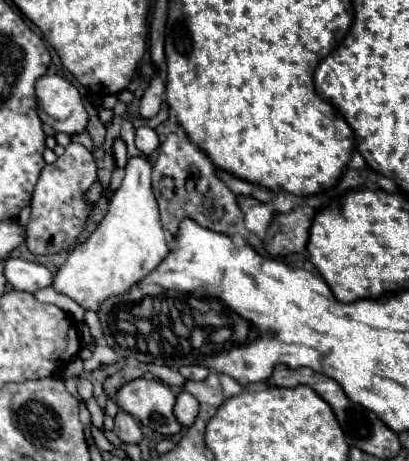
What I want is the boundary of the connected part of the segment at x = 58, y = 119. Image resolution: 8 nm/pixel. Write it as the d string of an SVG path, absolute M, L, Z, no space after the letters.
M45 74L37 80L37 104L41 122L49 124L55 132L79 134L87 126L87 110L79 90L63 76Z

